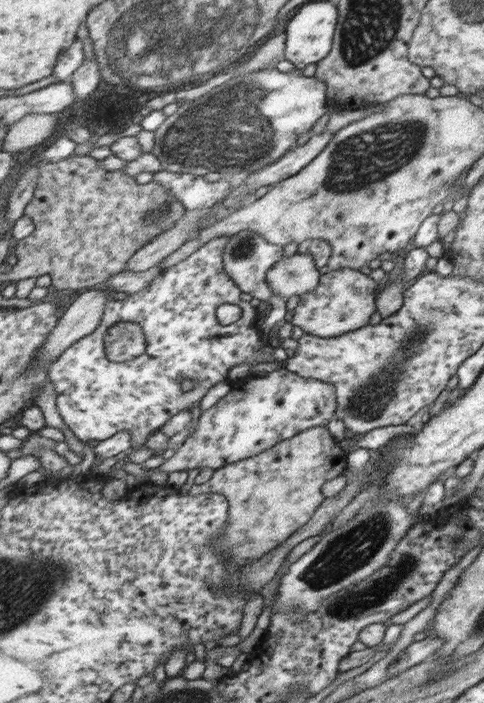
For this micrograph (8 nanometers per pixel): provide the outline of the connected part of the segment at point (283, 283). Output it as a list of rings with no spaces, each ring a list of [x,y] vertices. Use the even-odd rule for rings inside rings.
[[[296,252],[276,262],[269,269],[266,282],[275,296],[295,298],[313,292],[319,286],[319,278],[321,272],[315,264],[315,257]]]

